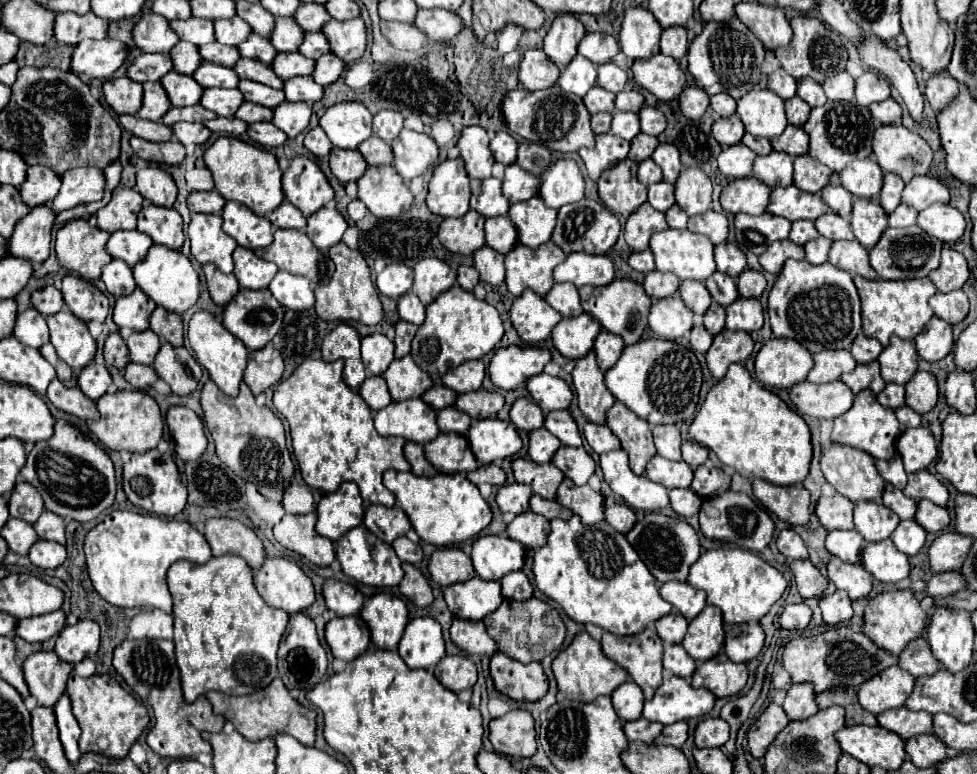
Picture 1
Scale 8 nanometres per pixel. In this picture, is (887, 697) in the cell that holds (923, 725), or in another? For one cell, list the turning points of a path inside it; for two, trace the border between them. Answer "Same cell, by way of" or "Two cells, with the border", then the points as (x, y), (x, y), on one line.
Two cells, with the border (877, 717), (886, 710), (901, 708), (905, 705)

